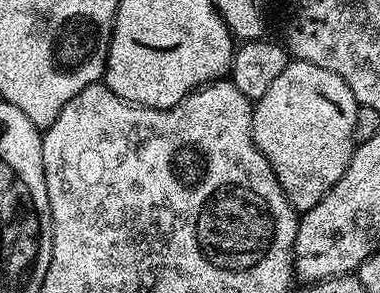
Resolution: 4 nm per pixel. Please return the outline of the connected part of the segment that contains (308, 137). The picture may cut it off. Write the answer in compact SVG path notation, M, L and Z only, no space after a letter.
M292 60L277 75L277 80L270 85L269 91L254 102L251 111L251 134L255 145L263 152L273 167L273 175L277 175L277 183L281 183L281 191L289 199L289 203L300 214L309 212L345 175L351 157L355 154L357 136L355 124L359 121L361 106L355 100L353 91L341 79L341 75L333 75L333 71L325 71L325 67L317 67L308 61Z

